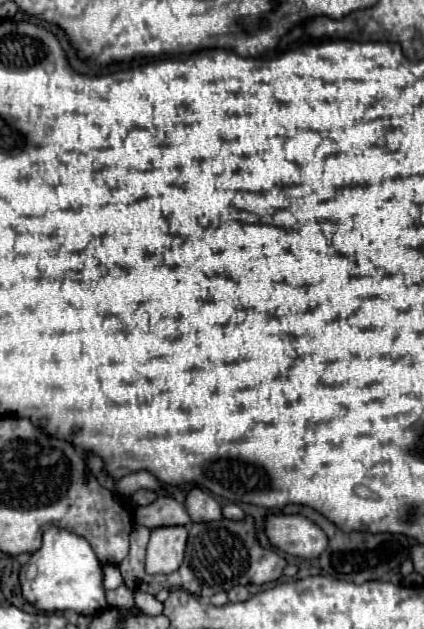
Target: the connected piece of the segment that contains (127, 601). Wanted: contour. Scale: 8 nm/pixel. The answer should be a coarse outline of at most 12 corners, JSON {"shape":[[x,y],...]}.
{"shape":[[125,584],[107,592],[109,606],[133,608],[133,590]]}

